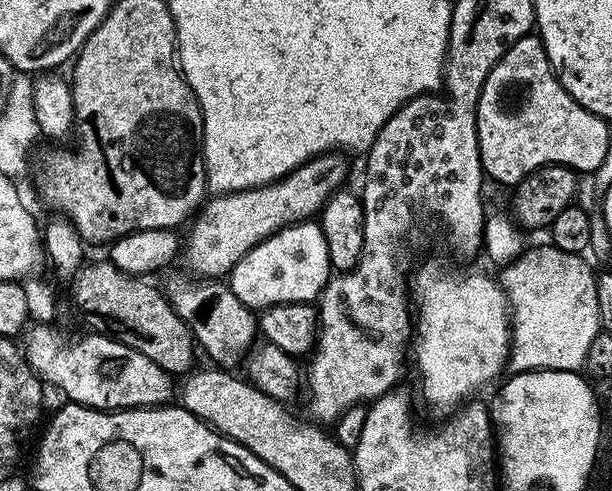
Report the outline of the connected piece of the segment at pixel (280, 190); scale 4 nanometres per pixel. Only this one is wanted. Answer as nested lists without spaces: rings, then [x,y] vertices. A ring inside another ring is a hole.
[[[306,163],[290,171],[284,179],[248,191],[235,191],[231,195],[215,195],[202,204],[201,210],[190,224],[191,232],[181,247],[181,263],[195,277],[218,280],[235,268],[235,263],[249,253],[249,249],[265,241],[283,227],[291,227],[318,216],[327,198],[344,186],[349,169],[311,169]]]

